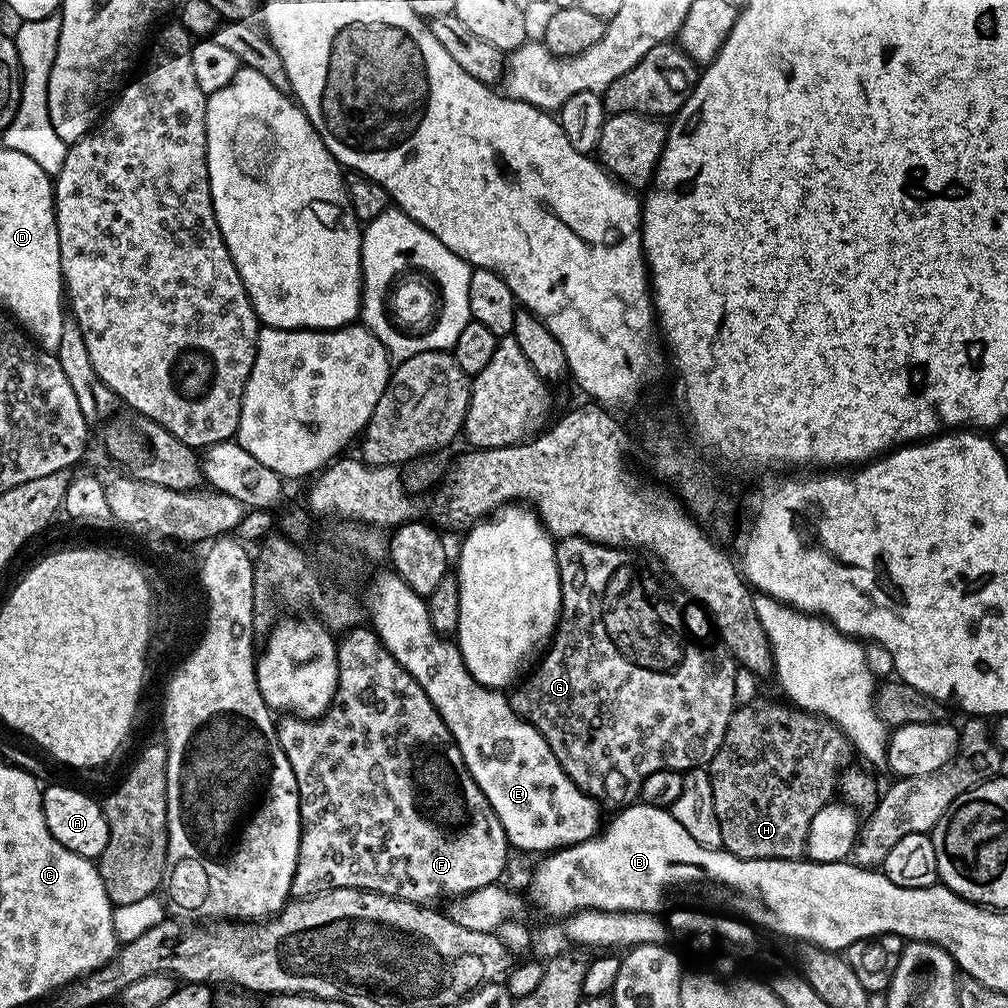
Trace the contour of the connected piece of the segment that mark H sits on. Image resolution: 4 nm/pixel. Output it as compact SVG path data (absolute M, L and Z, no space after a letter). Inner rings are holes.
M763 698L740 704L726 726L722 746L718 746L710 761L714 814L722 830L723 851L743 860L801 859L808 846L810 822L833 799L834 781L849 767L848 755L854 752L842 729L820 728L821 721L813 713L787 707ZM827 736L828 748L820 749L820 740Z

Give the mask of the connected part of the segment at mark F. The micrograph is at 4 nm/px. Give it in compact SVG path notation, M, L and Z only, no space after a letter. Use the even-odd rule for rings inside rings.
M348 634L341 635L336 645L336 693L323 716L313 722L308 718L288 714L281 719L284 721L279 721L276 730L276 741L282 746L294 770L300 795L300 853L292 879L292 896L313 896L331 888L365 888L367 892L381 892L387 896L396 896L399 900L428 906L436 902L432 900L438 899L439 896L459 898L468 892L485 888L487 884L497 883L508 864L510 845L490 802L486 802L486 794L482 794L474 778L470 778L470 770L466 770L466 762L462 762L462 754L452 740L446 722L442 722L434 702L426 698L423 686L414 682L412 675L394 659L390 650L386 650L384 643L375 634L369 635L368 644L360 636L354 637L353 640L350 637Z

